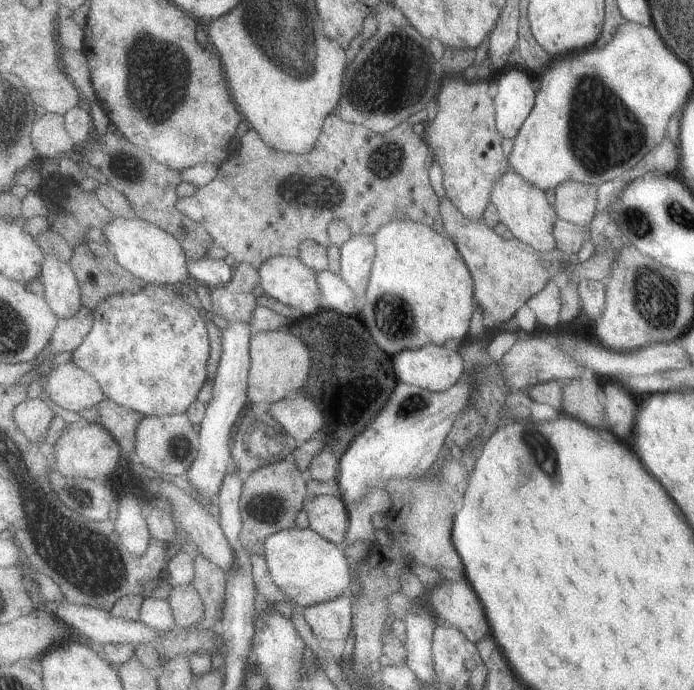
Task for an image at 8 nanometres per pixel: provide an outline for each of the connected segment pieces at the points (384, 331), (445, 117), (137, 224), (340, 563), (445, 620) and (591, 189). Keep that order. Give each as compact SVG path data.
M393 220L385 222L375 236L377 246L377 258L373 266L371 286L367 292L367 308L369 312L375 312L373 320L375 324L367 322L373 340L385 350L385 338L389 336L395 342L397 350L419 350L423 346L435 344L443 346L447 340L461 342L469 334L469 324L475 308L479 306L479 298L475 298L475 278L471 274L471 266L467 266L463 254L459 252L459 246L453 242L451 236L443 236L435 232L431 226L411 222L411 220Z
M455 76L445 80L439 90L439 114L427 126L425 140L429 142L435 160L445 172L445 190L453 204L471 220L483 220L487 206L493 202L495 184L511 170L511 158L503 150L503 134L497 122L497 104L489 96L489 80L471 82L471 76Z
M115 218L111 224L105 226L105 238L109 240L111 250L117 256L117 262L131 274L139 276L147 284L193 284L191 270L189 270L189 256L173 234L161 230L159 226L139 220L139 218Z
M293 528L269 536L265 544L265 560L269 564L275 586L283 592L283 596L299 604L303 610L351 596L351 584L355 584L355 578L351 574L353 562L345 558L341 546L325 540L311 528Z
M447 580L439 588L433 588L431 594L431 604L441 624L459 628L473 644L481 644L487 638L491 620L469 580Z
M575 180L559 184L555 192L555 210L559 218L577 226L589 226L597 212L597 190L599 186Z

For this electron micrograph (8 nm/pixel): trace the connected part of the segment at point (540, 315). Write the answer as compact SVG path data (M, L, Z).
M549 280L547 288L539 294L535 294L531 300L529 300L529 308L537 314L537 320L541 326L549 326L549 328L555 328L559 326L559 314L561 314L561 292L559 286Z

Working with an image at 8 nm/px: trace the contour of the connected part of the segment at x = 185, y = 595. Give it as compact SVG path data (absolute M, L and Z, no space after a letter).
M185 586L185 588L173 588L169 596L169 604L173 608L173 616L179 628L193 628L201 626L207 608L195 590L195 586Z

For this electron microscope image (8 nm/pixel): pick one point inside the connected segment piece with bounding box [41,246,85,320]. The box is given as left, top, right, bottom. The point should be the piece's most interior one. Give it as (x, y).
(64, 294)

